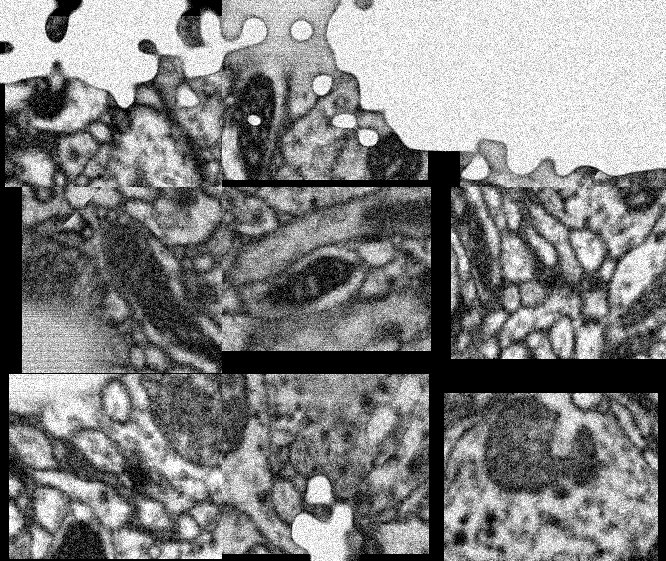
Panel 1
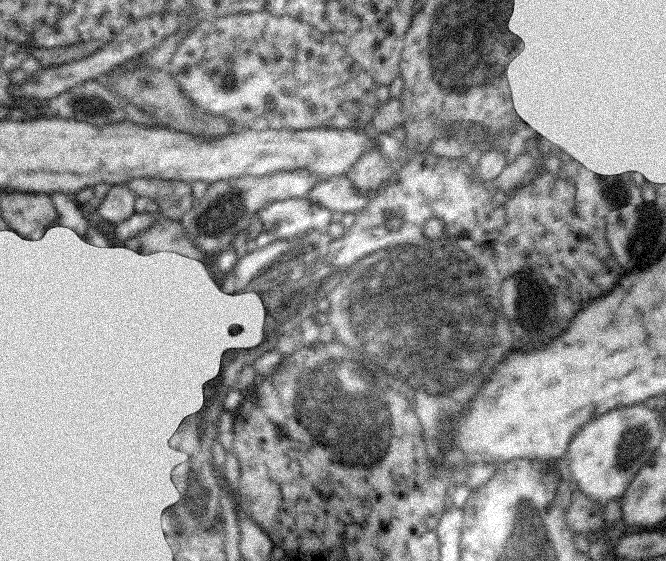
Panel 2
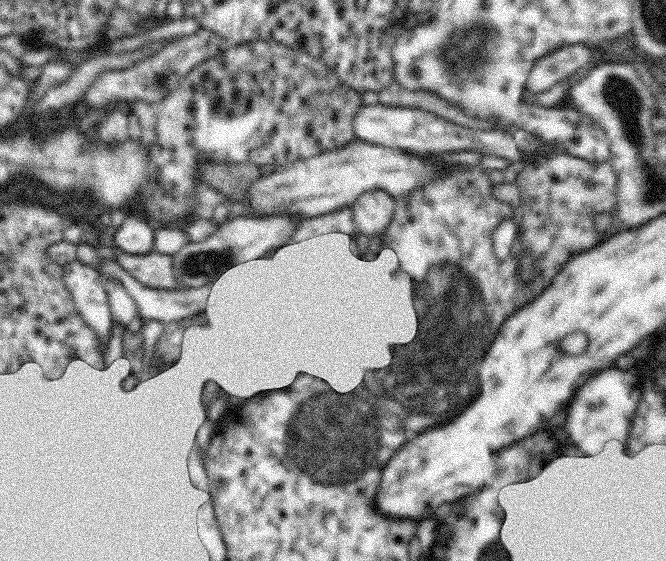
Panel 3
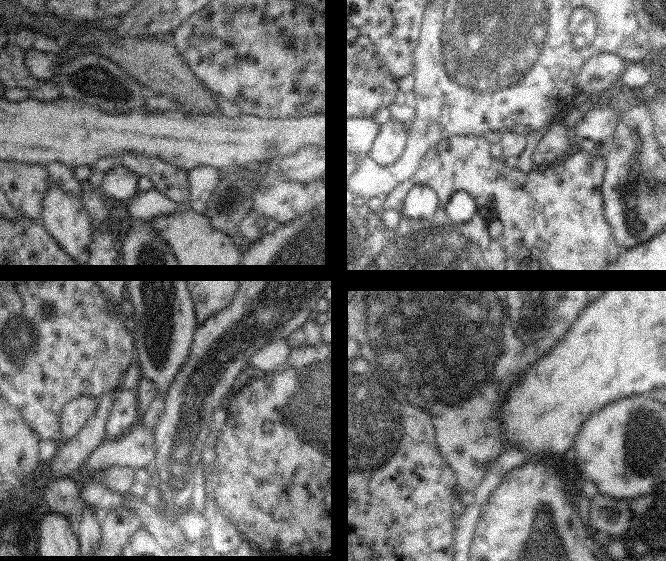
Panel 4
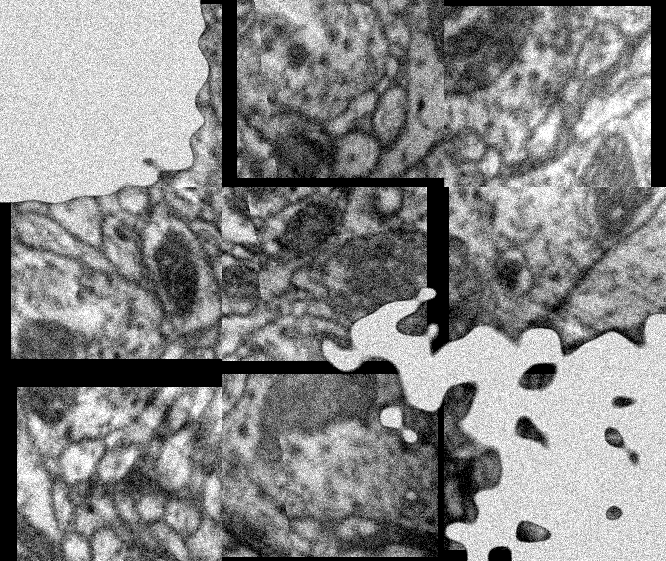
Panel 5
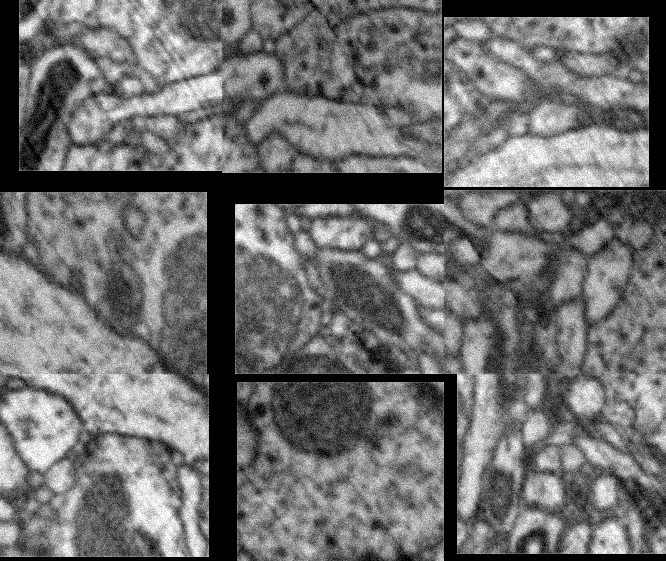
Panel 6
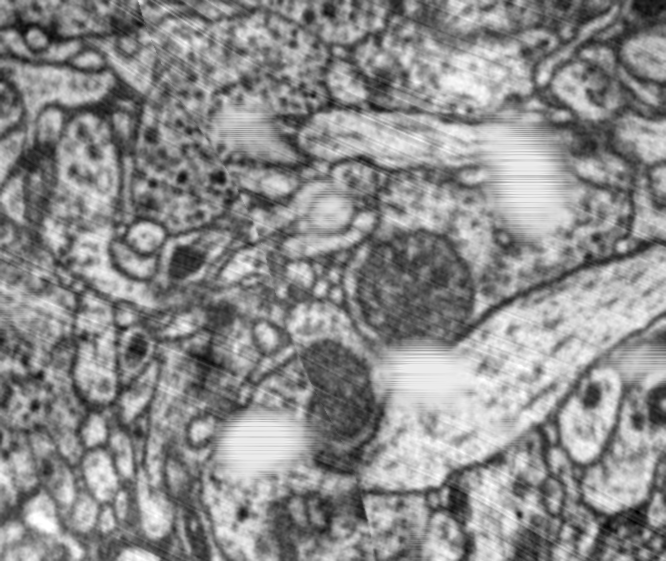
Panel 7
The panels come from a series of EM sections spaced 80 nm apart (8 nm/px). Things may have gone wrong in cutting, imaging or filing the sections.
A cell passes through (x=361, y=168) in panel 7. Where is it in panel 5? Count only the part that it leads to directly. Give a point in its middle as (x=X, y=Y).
(x=390, y=117)

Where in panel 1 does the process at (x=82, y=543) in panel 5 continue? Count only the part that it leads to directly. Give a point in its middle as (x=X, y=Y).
(x=589, y=343)

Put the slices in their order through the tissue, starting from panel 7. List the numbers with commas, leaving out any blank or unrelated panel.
7, 3, 6, 2, 4, 1, 5

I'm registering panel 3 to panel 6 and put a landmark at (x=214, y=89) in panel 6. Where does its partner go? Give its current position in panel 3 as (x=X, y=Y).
(x=456, y=139)

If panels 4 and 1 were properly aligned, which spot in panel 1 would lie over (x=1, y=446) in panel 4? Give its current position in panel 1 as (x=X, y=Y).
(x=648, y=273)

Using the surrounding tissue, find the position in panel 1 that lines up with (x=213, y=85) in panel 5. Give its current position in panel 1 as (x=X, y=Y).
(x=223, y=242)

